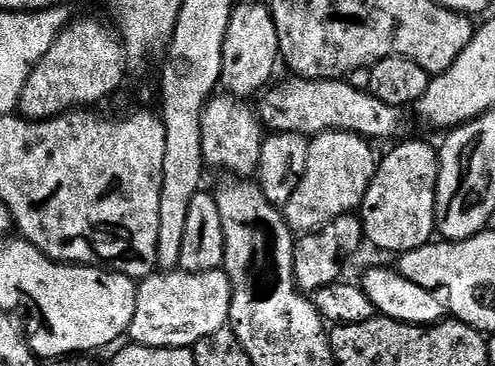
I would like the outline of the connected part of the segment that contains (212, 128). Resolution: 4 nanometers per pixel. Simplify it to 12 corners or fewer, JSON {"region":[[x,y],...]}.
{"region":[[214,95],[205,166],[255,178],[266,130],[247,100]]}

